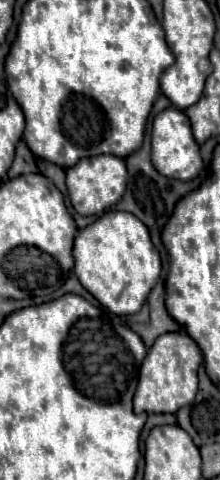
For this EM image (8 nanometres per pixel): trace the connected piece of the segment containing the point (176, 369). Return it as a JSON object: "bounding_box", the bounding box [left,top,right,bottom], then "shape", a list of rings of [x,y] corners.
{"bounding_box":[134,331,202,413],"shape":[[[174,331],[160,335],[150,347],[140,367],[138,387],[134,395],[134,413],[176,413],[186,403],[194,401],[198,391],[198,367],[202,363],[202,351],[186,331]]]}

